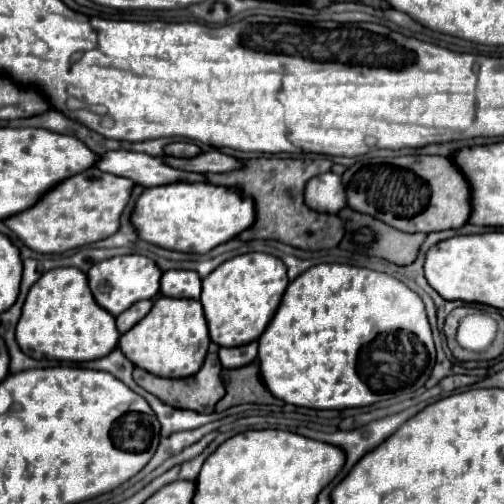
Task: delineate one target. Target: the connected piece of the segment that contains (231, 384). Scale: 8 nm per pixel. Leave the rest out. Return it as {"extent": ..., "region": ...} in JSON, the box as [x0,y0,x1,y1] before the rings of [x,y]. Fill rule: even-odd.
{"extent":[215,361,275,411],"region":[[[253,361],[251,365],[239,367],[239,369],[223,369],[221,377],[223,377],[227,393],[215,405],[215,411],[225,411],[241,403],[273,403],[275,399],[259,379],[257,361]]]}

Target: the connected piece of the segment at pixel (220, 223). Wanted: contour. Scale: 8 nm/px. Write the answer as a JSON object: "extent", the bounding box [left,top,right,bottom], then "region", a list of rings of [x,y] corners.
{"extent":[131,183,255,253],"region":[[[173,183],[163,187],[145,189],[135,201],[131,223],[135,233],[157,247],[185,251],[185,253],[207,253],[219,243],[229,241],[255,221],[255,205],[251,197],[243,197],[239,191],[217,187],[211,183]]]}

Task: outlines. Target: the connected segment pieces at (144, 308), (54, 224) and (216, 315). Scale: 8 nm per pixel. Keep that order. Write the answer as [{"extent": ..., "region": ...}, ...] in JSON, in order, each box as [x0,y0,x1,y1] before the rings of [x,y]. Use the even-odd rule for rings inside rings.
[{"extent":[117,299,153,333],"region":[[[147,299],[147,301],[139,301],[133,307],[129,307],[127,311],[123,311],[123,315],[117,317],[117,329],[119,329],[119,333],[127,333],[135,323],[139,323],[151,311],[151,305],[153,303]]]},{"extent":[3,167,133,253],"region":[[[91,167],[65,181],[59,181],[35,205],[19,215],[7,217],[3,223],[33,251],[37,253],[63,253],[83,247],[113,235],[119,227],[119,215],[129,201],[133,181],[109,175]]]},{"extent":[199,253,289,347],"region":[[[245,253],[221,263],[203,279],[203,293],[199,299],[211,341],[221,347],[237,347],[259,339],[277,311],[287,283],[289,279],[283,261],[267,253]]]}]

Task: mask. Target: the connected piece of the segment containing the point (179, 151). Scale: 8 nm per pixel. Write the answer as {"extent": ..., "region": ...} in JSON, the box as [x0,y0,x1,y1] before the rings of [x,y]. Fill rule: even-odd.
{"extent":[165,141,201,157],"region":[[[177,141],[177,143],[169,143],[165,147],[165,155],[171,157],[195,157],[195,153],[199,153],[201,149],[195,143],[185,143],[185,141]]]}

